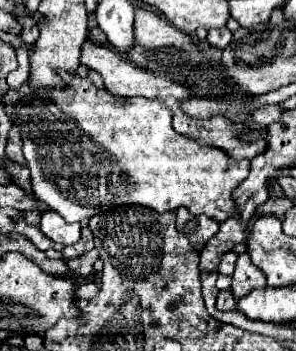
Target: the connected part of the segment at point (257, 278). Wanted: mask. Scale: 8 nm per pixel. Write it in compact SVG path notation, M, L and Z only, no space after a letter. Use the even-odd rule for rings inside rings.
M248 253L238 255L238 263L236 263L236 271L232 275L232 295L234 299L242 299L244 295L248 295L254 289L260 289L266 285L266 275L250 261Z

